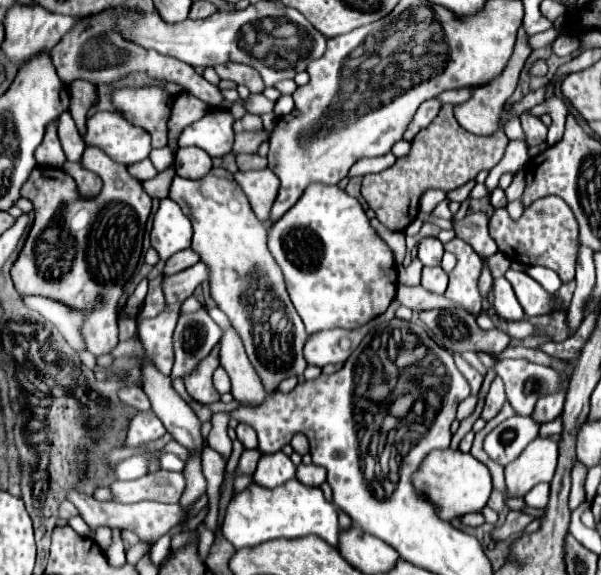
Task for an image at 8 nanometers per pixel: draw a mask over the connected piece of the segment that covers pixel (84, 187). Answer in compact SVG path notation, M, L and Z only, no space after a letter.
M66 163L64 171L70 173L74 177L74 181L78 183L78 189L82 195L96 195L100 191L100 177L90 173L88 169L82 169L82 163Z

